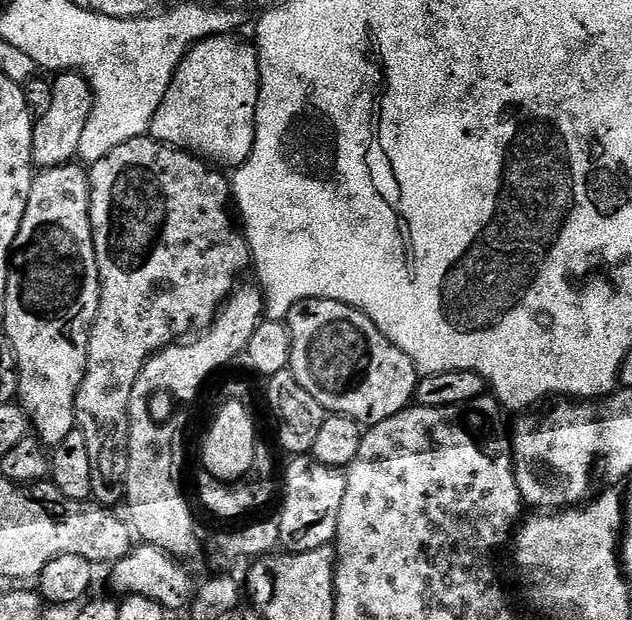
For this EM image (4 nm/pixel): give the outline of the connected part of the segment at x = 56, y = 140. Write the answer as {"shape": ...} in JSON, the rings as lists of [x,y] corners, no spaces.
{"shape":[[[62,72],[54,82],[50,103],[34,124],[34,165],[38,168],[64,166],[78,158],[80,136],[90,119],[94,107],[94,88],[89,78],[81,72]]]}

